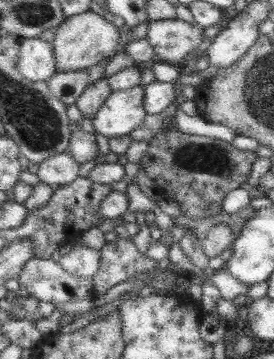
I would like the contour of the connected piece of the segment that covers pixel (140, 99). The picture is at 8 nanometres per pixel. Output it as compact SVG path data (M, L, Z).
M144 85L114 91L93 119L94 128L109 139L131 135L146 122L148 113Z

